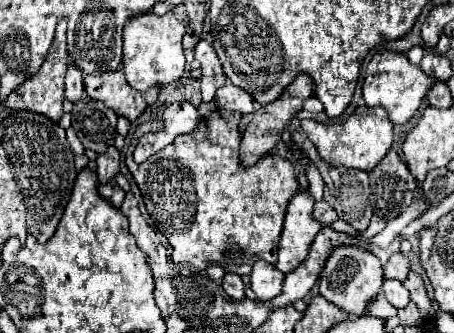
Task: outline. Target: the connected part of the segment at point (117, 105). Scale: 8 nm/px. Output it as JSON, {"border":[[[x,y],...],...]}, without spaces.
{"border":[[[122,70],[86,74],[84,88],[90,94],[90,98],[106,102],[106,106],[110,106],[118,116],[126,116],[130,122],[134,122],[146,110],[146,106],[154,104],[160,92],[160,86],[152,86],[146,92],[134,90],[126,82]]]}

